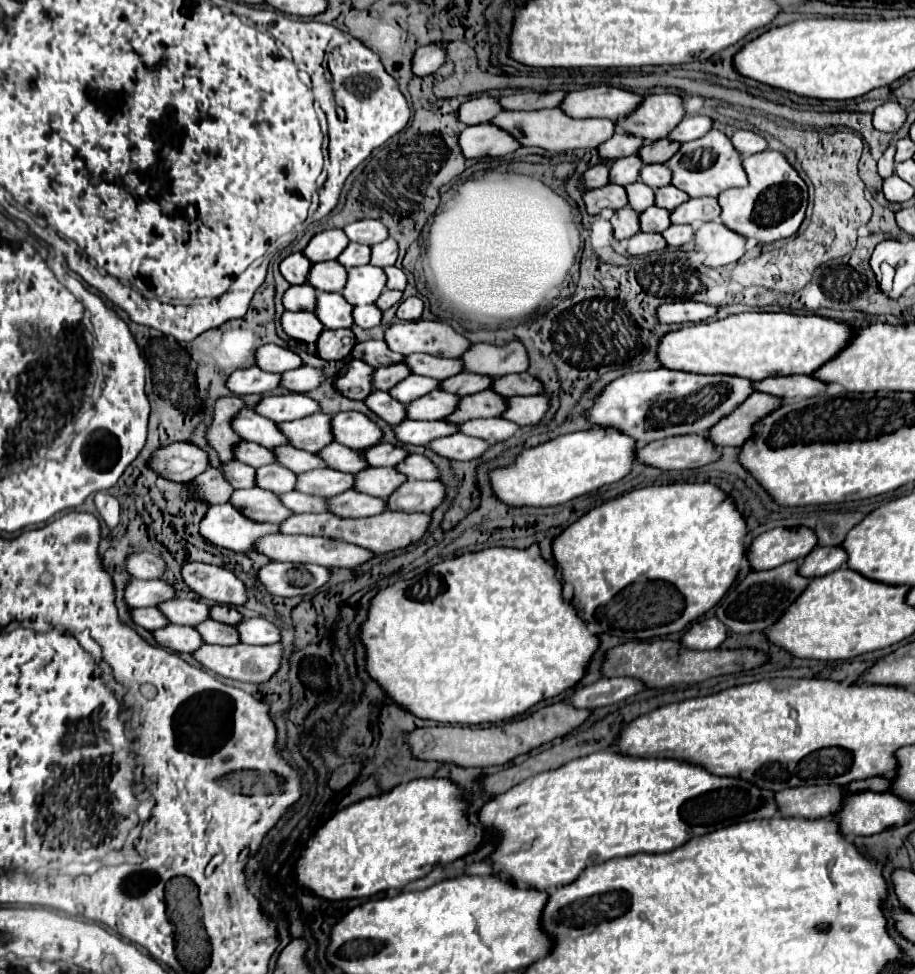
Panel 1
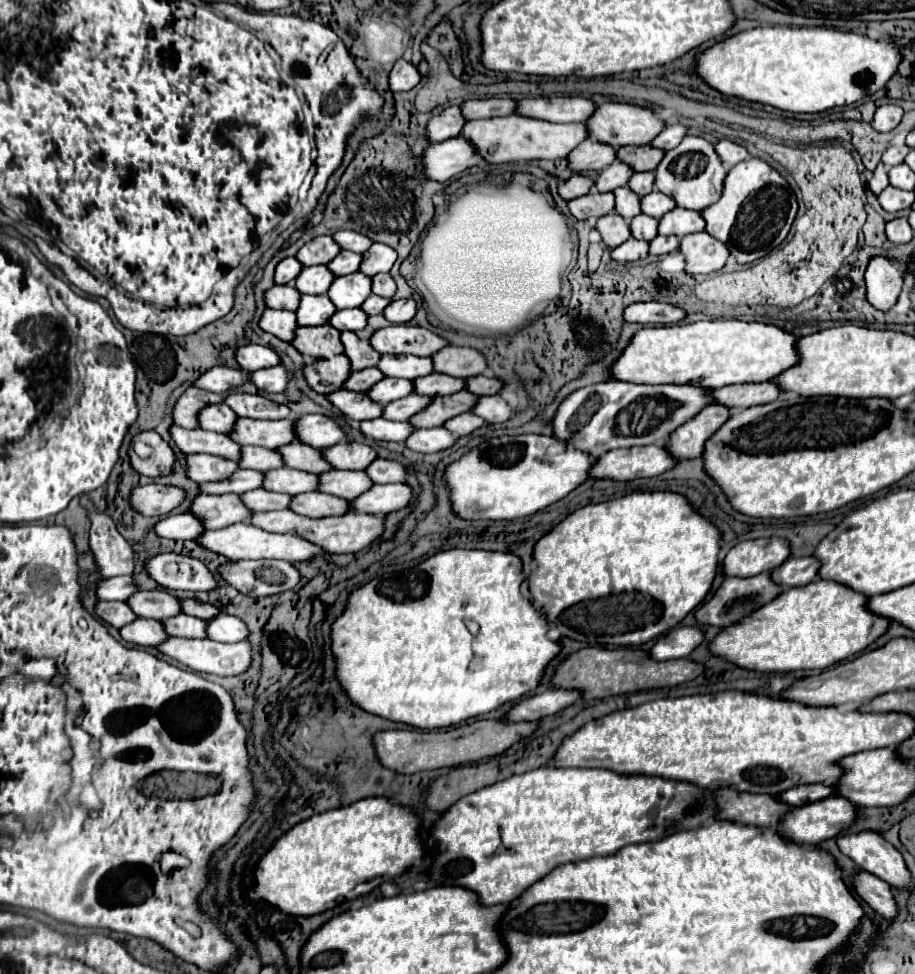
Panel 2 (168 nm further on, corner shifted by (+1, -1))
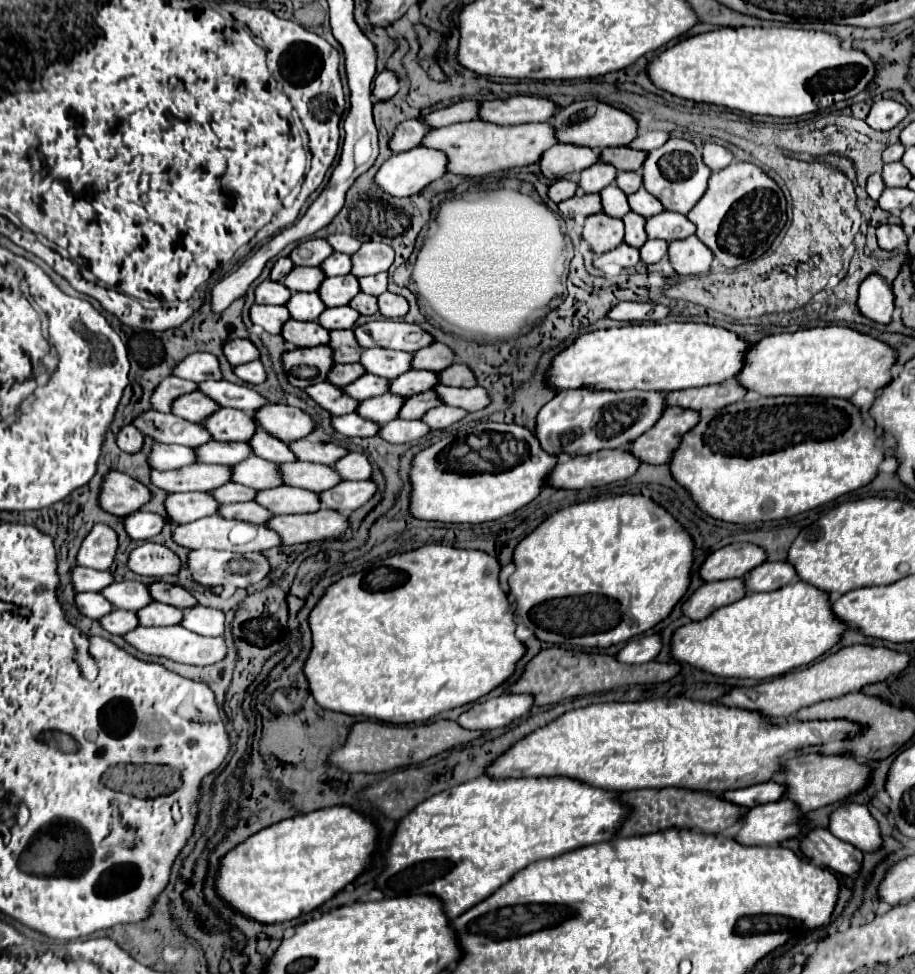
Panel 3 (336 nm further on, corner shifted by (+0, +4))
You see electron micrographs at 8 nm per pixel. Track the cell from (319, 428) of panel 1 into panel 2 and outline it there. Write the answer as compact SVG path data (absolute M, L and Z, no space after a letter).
M242 417L234 423L234 429L228 433L228 437L238 445L258 445L266 449L276 449L280 445L296 441L292 419L258 421Z

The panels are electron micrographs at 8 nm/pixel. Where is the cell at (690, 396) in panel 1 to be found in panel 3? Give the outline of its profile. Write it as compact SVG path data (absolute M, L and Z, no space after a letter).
M575 388L555 394L553 400L549 400L539 416L537 416L537 430L535 436L539 438L543 450L551 454L591 454L603 448L621 448L635 442L641 434L651 430L659 416L663 416L667 408L667 394L665 392L645 392L645 390L627 390L627 392L607 392L607 390L589 390L589 388Z

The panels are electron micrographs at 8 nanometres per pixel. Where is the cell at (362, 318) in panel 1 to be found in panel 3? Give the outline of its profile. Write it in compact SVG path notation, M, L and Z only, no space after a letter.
M337 306L337 308L327 308L319 316L319 324L327 330L339 330L339 328L353 328L359 318L359 312L353 310L351 306Z

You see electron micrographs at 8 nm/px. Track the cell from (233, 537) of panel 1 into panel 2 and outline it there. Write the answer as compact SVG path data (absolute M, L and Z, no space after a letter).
M190 513L168 515L154 525L154 533L164 539L196 539L204 531L202 523Z

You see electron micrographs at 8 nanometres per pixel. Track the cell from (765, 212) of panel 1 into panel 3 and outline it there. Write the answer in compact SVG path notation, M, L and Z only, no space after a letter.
M733 162L727 168L713 172L705 196L687 214L687 218L693 220L693 224L697 226L699 240L703 240L703 244L707 244L715 252L715 258L719 258L723 266L735 268L745 264L747 260L759 258L773 244L773 240L777 238L777 234L783 230L787 222L787 200L783 196L783 190L777 186L777 182L769 178L759 166L751 162Z

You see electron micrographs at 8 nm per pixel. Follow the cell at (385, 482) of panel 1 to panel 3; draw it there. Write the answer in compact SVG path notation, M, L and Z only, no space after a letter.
M315 462L285 464L285 466L281 466L281 472L283 472L285 484L305 488L305 490L311 490L317 494L343 482L343 478L337 474L337 470L333 466L315 464Z

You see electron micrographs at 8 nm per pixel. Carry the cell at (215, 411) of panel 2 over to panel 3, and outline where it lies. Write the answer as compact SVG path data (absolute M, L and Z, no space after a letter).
M191 392L187 396L181 396L173 404L173 414L177 414L183 420L197 422L197 424L207 420L207 416L215 414L217 410L219 410L219 404L211 400L209 396L205 396L203 392Z

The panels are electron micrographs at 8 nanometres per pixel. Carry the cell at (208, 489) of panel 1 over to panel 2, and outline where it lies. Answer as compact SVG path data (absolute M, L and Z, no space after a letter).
M142 485L130 493L130 507L146 517L166 517L184 499L184 491L166 485Z

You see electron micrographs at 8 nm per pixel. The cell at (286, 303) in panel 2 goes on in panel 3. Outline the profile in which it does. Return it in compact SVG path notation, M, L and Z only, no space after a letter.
M273 280L261 282L255 290L257 304L287 304L289 298L291 298L291 290L285 284Z

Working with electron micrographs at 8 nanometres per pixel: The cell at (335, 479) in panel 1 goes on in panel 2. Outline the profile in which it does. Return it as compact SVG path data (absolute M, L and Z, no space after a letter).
M282 467L282 469L270 469L264 473L266 481L262 483L262 489L266 491L276 491L276 493L288 493L288 495L298 495L306 491L316 491L318 477L306 471Z

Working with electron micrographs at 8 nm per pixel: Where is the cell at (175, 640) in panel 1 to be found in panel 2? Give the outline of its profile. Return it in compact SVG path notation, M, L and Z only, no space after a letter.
M136 619L132 621L130 625L124 625L120 629L120 637L128 643L134 643L134 645L158 645L162 643L168 635L162 627L160 621L154 621L154 619Z

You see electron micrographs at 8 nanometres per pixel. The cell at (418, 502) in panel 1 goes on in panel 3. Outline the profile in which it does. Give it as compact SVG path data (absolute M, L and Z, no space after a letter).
M365 480L365 482L343 482L337 484L335 488L327 490L321 494L323 506L343 512L343 514L351 514L353 510L365 506L377 492L377 484L373 480Z

